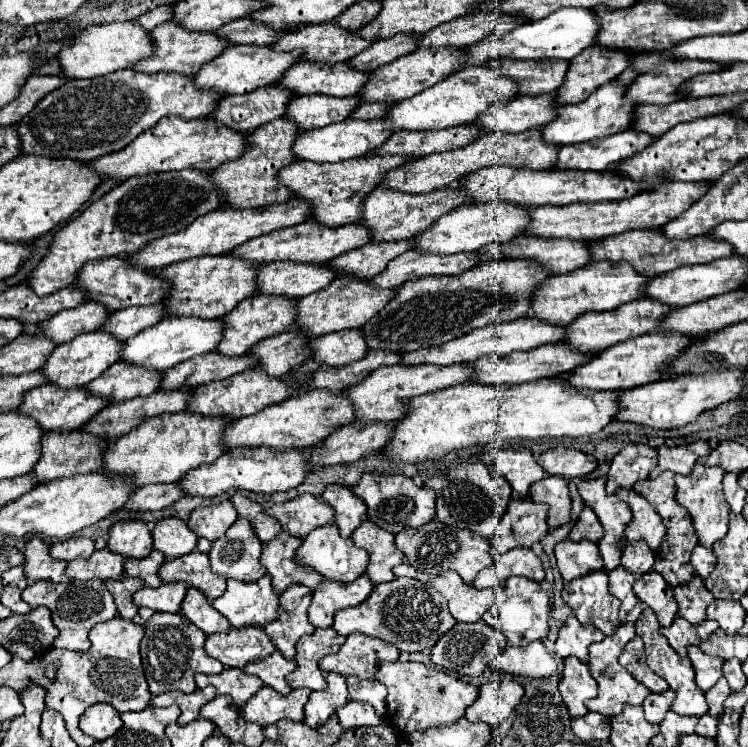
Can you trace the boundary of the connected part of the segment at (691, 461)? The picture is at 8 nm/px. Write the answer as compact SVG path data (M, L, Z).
M695 441L695 443L679 445L679 447L661 447L659 449L659 465L653 469L651 477L661 475L663 471L689 475L689 471L693 471L693 465L697 463L697 459L703 455L709 455L707 441Z

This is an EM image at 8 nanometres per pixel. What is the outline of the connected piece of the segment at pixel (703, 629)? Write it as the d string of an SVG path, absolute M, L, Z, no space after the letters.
M677 617L669 629L667 629L667 627L661 627L661 633L669 639L669 645L671 645L681 657L685 657L689 645L699 645L699 643L705 641L717 627L719 627L717 621L705 621L705 623L699 623L699 625L691 625L687 619Z

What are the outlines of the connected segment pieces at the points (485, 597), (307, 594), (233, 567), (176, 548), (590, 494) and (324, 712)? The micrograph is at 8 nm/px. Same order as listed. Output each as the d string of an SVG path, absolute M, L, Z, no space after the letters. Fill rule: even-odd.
M445 571L437 577L437 589L449 601L449 611L457 621L479 621L495 599L495 589L475 589L467 585L455 571Z
M299 583L291 585L279 597L279 617L263 627L277 645L277 649L281 649L285 659L295 659L295 643L303 635L315 631L315 627L307 619L307 607L311 603L311 597L313 593L309 591L309 587Z
M237 519L223 537L215 539L209 551L211 567L223 577L237 581L257 581L267 571L259 561L263 543L249 519Z
M165 517L157 521L151 535L155 549L165 553L169 559L183 557L197 547L197 535L193 535L187 523L177 517Z
M599 477L581 481L577 487L583 503L595 511L599 523L605 529L605 535L597 545L605 563L605 571L613 571L613 567L617 567L621 561L621 543L625 541L623 531L631 519L631 509L617 495L607 495L605 483L607 477Z
M327 673L325 681L327 681L327 687L323 691L313 691L305 705L305 723L309 727L323 725L337 711L337 707L349 701L343 675Z

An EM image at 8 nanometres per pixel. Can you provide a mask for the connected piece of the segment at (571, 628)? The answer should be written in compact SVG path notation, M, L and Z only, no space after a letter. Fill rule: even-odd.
M569 615L565 625L559 629L559 637L555 641L555 653L561 657L575 655L581 661L589 659L587 647L595 641L605 639L605 635L593 625L581 625L575 615Z

